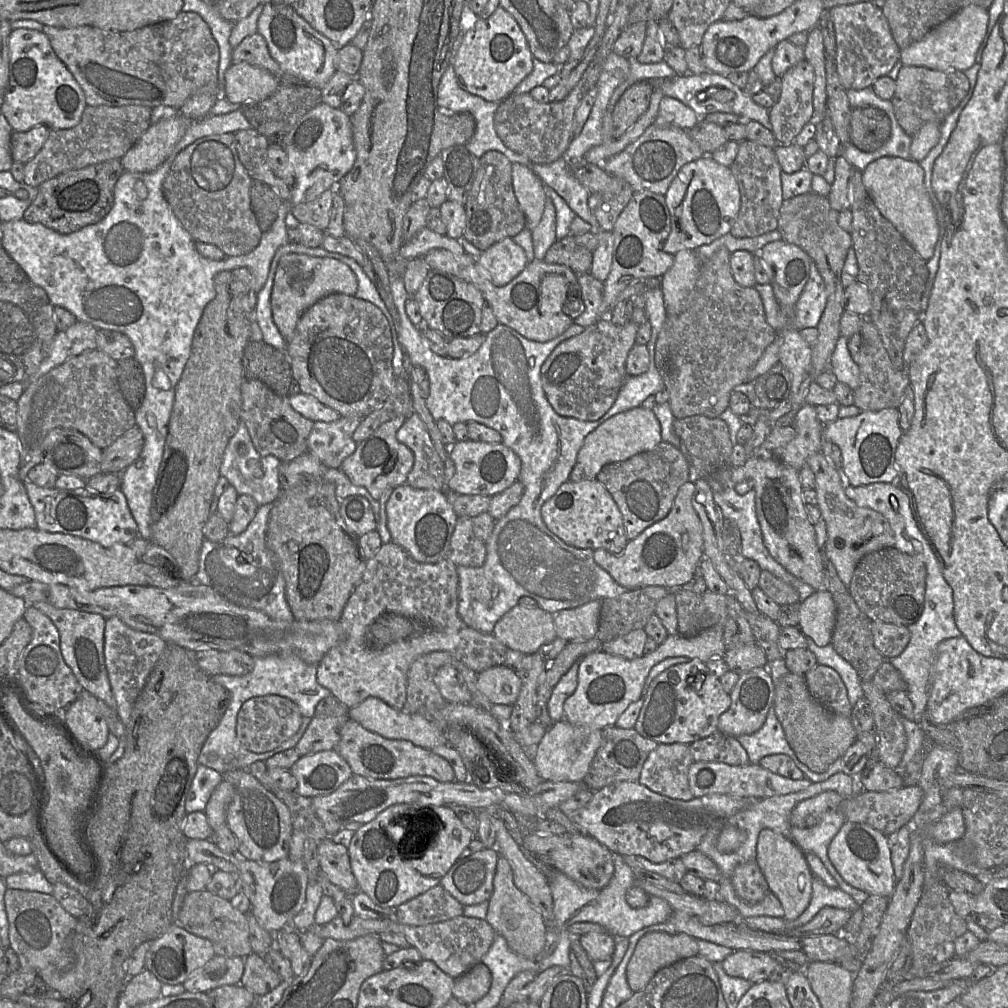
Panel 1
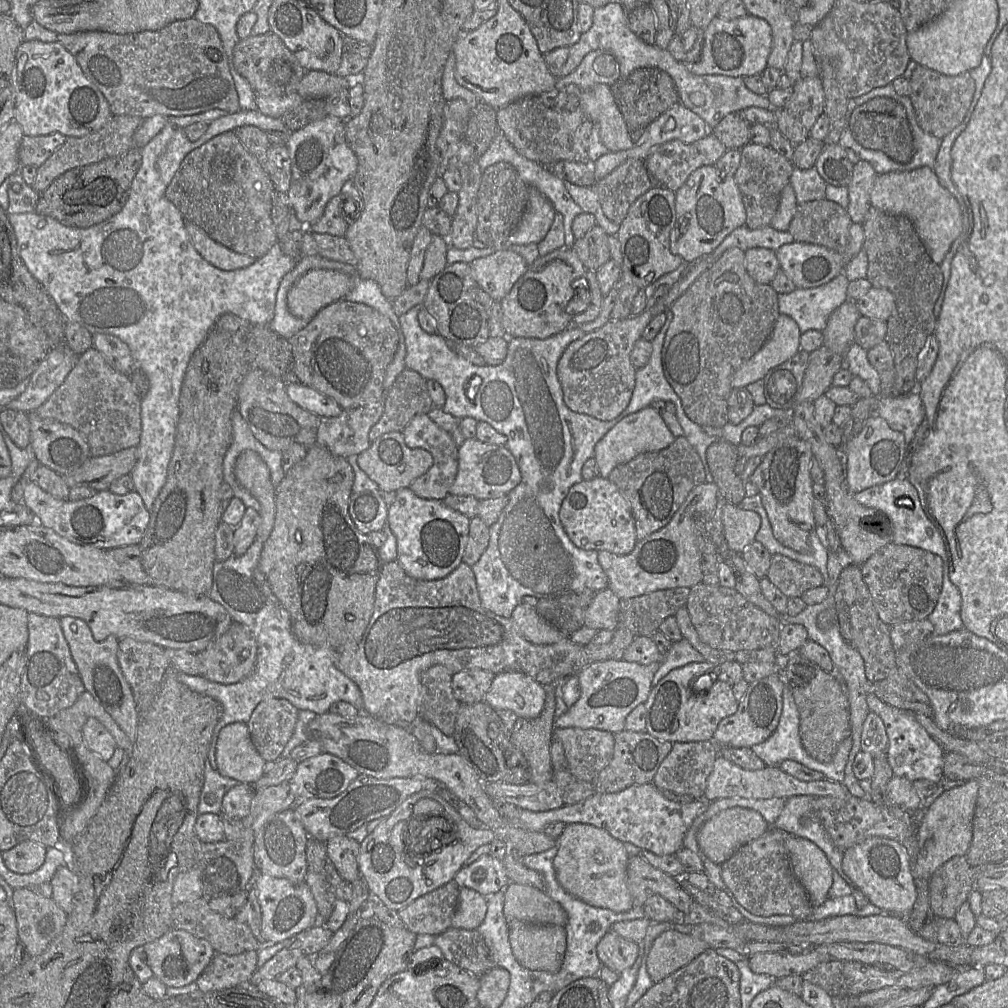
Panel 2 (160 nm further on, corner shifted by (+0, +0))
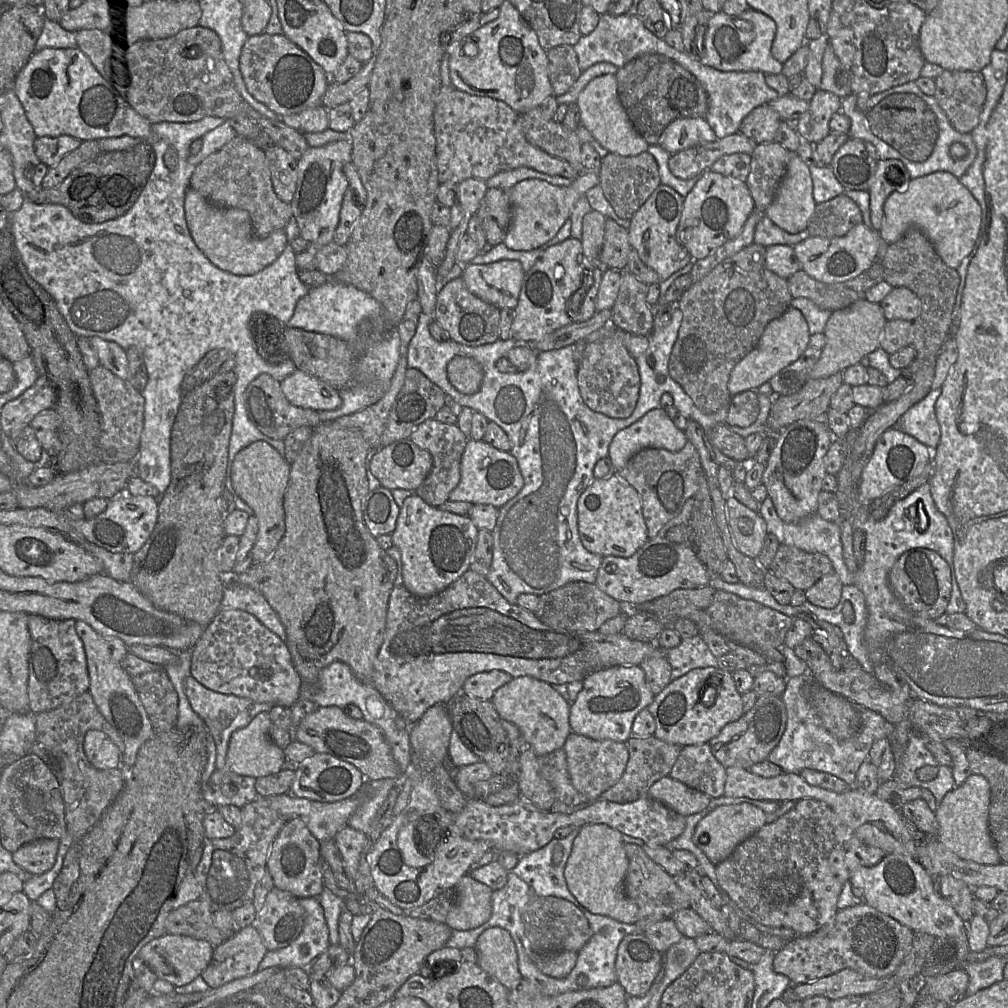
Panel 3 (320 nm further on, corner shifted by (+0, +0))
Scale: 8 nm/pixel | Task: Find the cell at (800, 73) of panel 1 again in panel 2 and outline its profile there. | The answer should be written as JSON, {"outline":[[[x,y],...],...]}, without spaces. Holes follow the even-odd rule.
{"outline":[[[820,77],[805,78],[792,86],[792,97],[781,109],[775,109],[774,126],[794,144],[809,138],[817,119],[824,112],[824,90]]]}

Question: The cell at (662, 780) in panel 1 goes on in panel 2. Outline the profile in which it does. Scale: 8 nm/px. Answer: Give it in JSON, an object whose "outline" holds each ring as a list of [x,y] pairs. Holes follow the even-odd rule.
{"outline":[[[713,741],[674,742],[669,754],[661,762],[652,784],[660,791],[666,790],[692,799],[703,798],[708,776],[719,756],[718,748]]]}

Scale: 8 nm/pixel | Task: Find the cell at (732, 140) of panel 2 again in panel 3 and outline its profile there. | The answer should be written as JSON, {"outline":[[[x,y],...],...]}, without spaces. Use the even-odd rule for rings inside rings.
{"outline":[[[769,105],[754,108],[741,122],[739,132],[756,144],[774,142],[782,120]]]}

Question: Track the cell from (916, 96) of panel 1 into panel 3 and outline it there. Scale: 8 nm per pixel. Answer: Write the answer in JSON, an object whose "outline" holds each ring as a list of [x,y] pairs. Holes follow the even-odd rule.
{"outline":[[[944,70],[935,78],[934,97],[952,127],[971,133],[980,122],[987,88],[981,71]]]}

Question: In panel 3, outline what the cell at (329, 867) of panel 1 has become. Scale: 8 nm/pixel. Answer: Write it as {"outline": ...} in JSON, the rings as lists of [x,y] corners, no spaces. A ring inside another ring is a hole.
{"outline":[[[348,825],[341,828],[333,839],[341,853],[343,872],[354,879],[362,851],[367,845],[367,834]]]}

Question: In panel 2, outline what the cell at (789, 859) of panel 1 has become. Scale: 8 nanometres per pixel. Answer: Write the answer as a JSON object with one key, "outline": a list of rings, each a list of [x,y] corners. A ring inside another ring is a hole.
{"outline":[[[786,835],[784,848],[792,872],[808,893],[813,907],[818,907],[829,897],[834,869],[824,852],[813,842]]]}

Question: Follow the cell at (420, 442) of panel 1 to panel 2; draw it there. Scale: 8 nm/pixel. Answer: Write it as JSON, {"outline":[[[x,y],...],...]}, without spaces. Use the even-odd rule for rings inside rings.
{"outline":[[[427,414],[415,416],[402,431],[405,444],[410,448],[421,448],[431,453],[433,465],[415,479],[410,489],[424,499],[443,500],[448,494],[458,471],[458,449],[450,432],[434,423]]]}

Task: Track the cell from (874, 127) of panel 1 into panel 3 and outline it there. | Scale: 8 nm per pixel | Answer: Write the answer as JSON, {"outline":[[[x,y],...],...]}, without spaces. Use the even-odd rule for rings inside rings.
{"outline":[[[894,93],[865,112],[870,131],[913,162],[924,162],[933,152],[939,126],[926,102],[912,93]]]}

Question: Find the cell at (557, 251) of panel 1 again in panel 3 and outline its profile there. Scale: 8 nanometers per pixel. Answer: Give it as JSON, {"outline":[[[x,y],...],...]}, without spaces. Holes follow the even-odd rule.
{"outline":[[[607,218],[604,242],[598,257],[598,263],[604,268],[624,271],[627,269],[631,250],[628,229]]]}

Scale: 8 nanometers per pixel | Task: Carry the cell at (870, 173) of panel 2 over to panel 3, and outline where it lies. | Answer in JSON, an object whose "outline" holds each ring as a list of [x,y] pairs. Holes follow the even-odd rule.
{"outline":[[[880,160],[868,192],[870,195],[870,220],[872,228],[881,229],[884,219],[884,204],[894,191],[906,187],[912,180],[906,166],[900,160]]]}

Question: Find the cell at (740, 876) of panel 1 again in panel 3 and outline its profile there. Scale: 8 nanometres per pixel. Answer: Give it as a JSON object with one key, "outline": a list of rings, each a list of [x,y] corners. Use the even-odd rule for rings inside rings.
{"outline":[[[801,799],[784,815],[772,823],[766,823],[755,833],[743,840],[734,851],[716,865],[716,875],[722,889],[750,917],[757,922],[772,927],[790,928],[797,936],[809,935],[826,925],[837,913],[837,901],[842,888],[859,867],[871,867],[879,863],[886,854],[877,847],[863,844],[854,832],[845,825],[836,813],[824,802],[815,799]]]}

